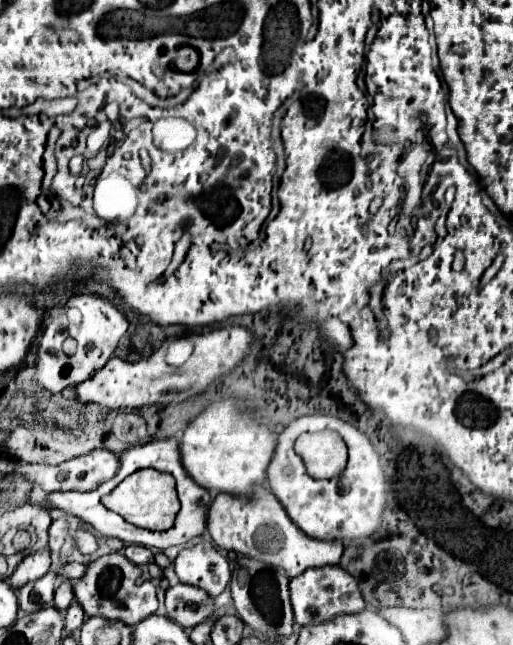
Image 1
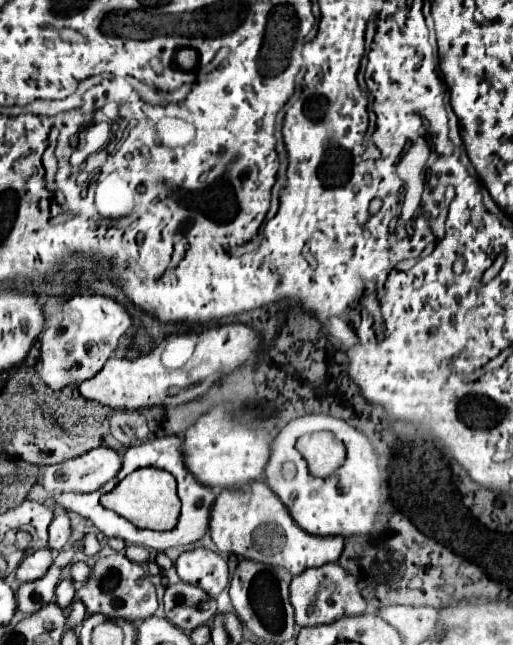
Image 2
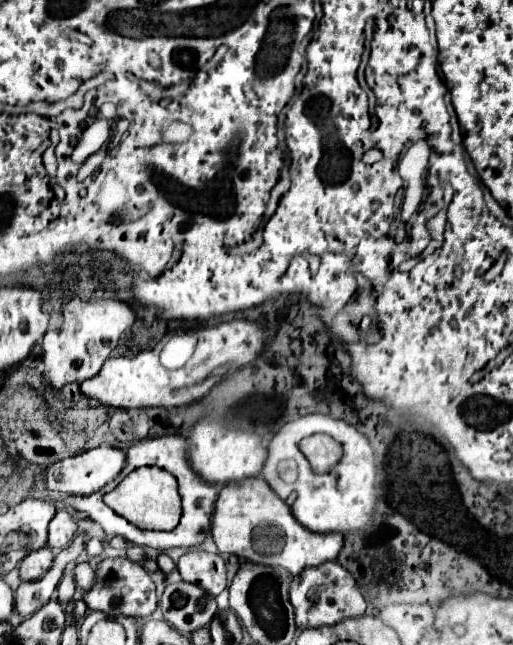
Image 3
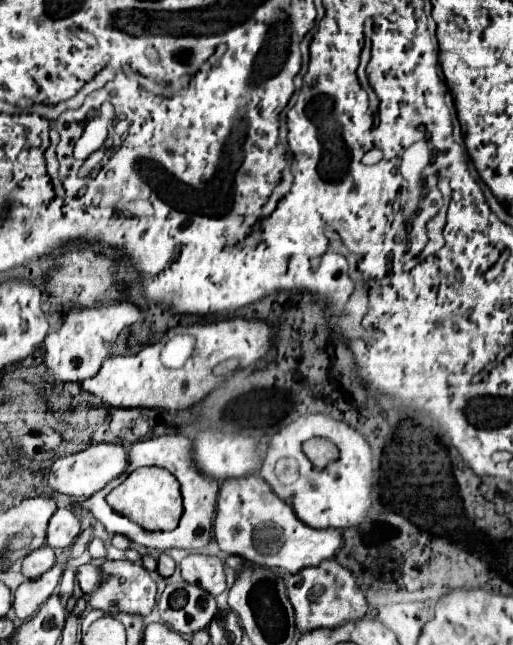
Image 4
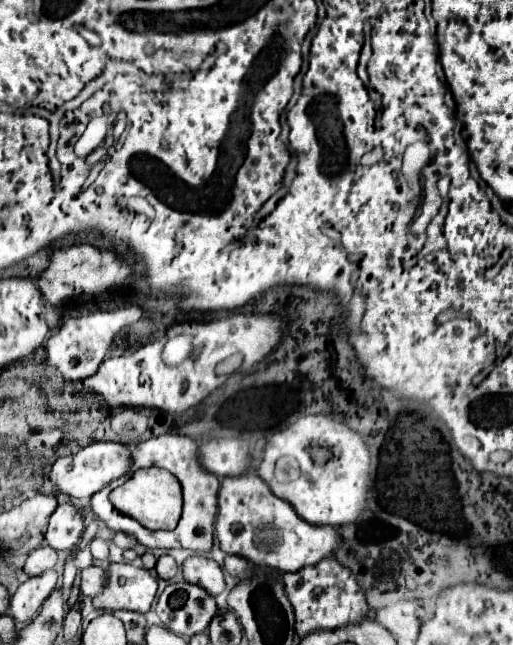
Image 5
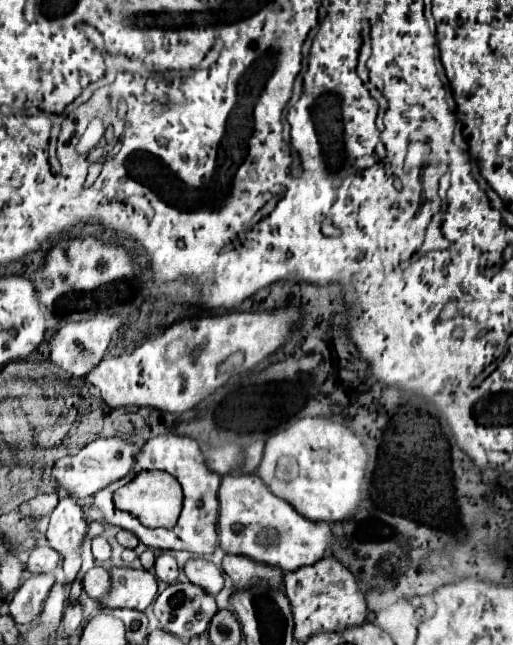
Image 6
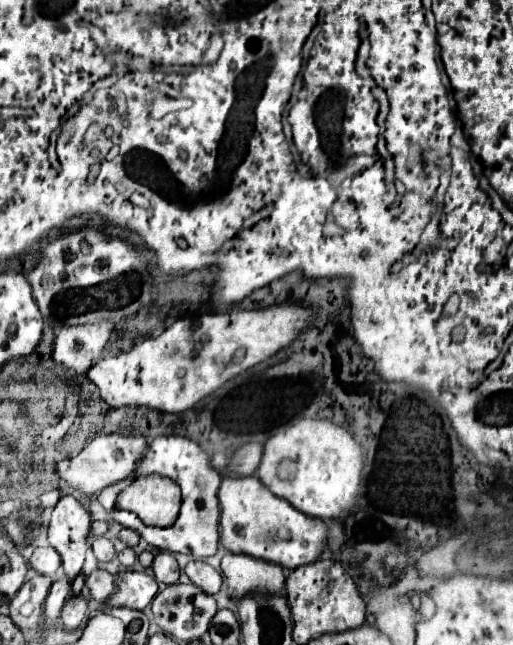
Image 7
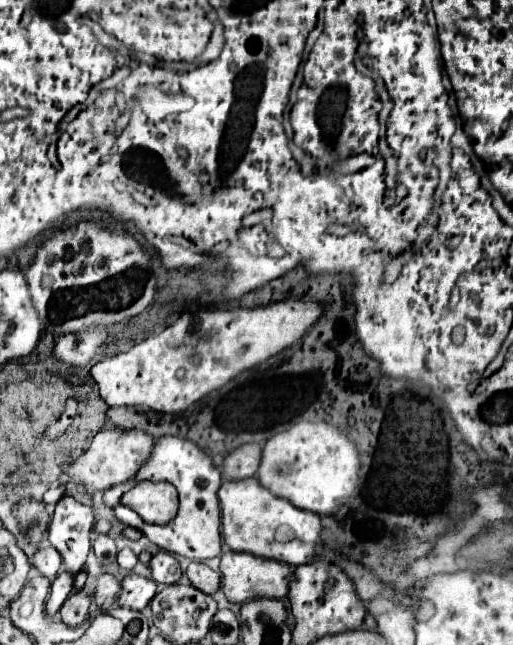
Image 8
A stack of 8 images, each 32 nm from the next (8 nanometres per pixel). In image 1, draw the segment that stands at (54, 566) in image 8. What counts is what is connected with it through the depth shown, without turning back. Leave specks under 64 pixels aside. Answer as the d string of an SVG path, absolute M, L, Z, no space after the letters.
M40 550L40 552L34 552L34 554L28 554L16 568L16 572L12 574L12 584L16 588L24 586L26 582L32 582L32 580L38 580L42 578L48 570L50 570L50 564L52 564L52 558L50 558L50 552L48 550Z

